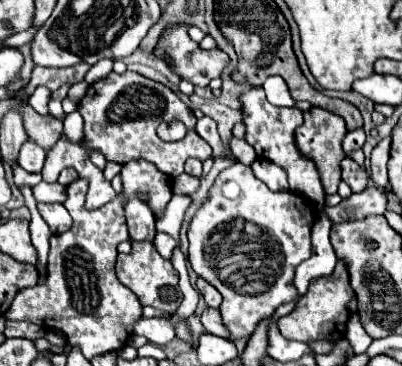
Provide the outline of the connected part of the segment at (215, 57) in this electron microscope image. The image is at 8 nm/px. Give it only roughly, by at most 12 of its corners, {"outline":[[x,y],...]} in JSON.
{"outline":[[187,26],[163,34],[157,56],[193,86],[221,76],[227,54],[201,50]]}

